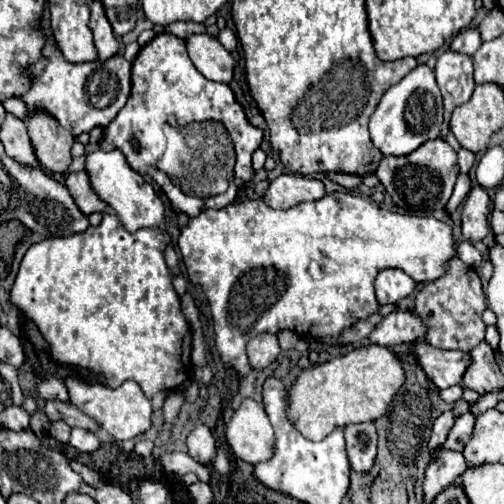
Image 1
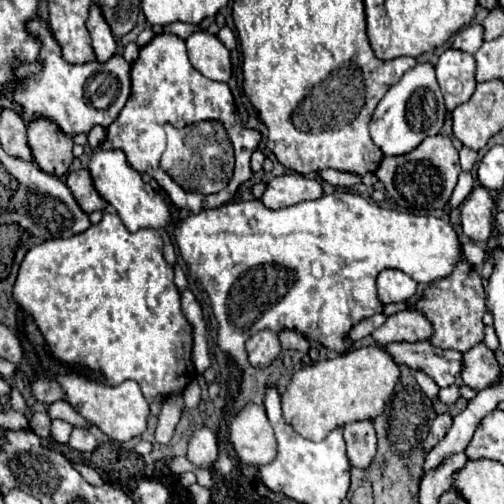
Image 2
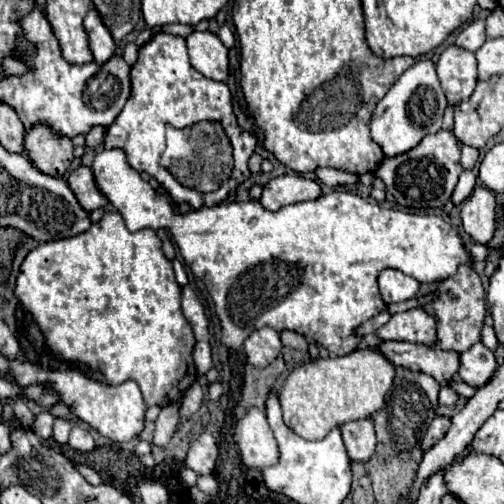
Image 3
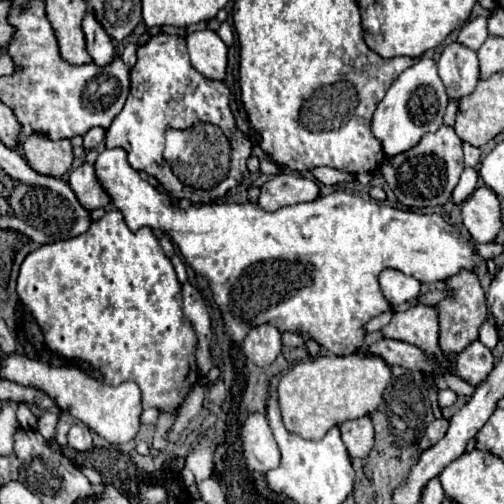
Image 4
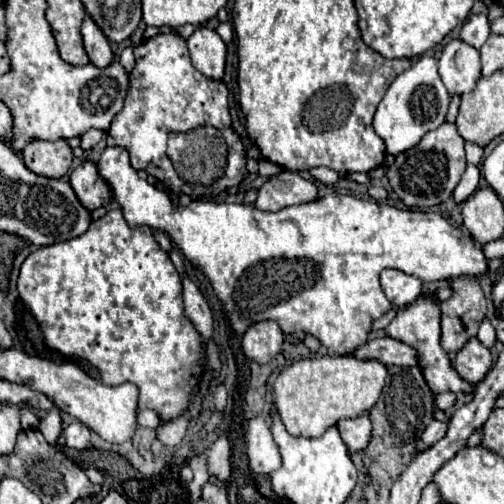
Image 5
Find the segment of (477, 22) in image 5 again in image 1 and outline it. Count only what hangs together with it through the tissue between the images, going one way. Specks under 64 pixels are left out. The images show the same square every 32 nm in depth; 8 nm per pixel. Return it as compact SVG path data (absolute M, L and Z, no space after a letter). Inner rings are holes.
M466 28L462 32L458 32L450 44L452 50L456 52L462 52L462 54L474 54L482 44L482 38L480 38L480 30L478 28Z

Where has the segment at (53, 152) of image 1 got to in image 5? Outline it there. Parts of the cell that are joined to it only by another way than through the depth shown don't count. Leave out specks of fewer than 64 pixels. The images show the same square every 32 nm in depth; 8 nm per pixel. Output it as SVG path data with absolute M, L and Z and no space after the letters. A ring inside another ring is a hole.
M32 140L24 152L22 160L28 170L46 178L62 178L72 166L72 150L64 140L44 142Z

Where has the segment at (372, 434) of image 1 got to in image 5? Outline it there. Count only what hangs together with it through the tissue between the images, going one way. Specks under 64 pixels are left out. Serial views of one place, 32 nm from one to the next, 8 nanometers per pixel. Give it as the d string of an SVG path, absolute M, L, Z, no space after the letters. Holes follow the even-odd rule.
M368 414L364 416L356 416L356 418L344 418L344 420L338 420L338 430L340 430L340 436L344 440L344 444L348 446L350 452L358 452L362 450L368 440L370 440L370 418Z

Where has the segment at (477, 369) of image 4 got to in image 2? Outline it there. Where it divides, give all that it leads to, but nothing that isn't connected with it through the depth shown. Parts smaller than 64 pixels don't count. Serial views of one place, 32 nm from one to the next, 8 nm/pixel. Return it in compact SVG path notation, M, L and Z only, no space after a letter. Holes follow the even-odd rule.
M482 342L470 348L464 354L464 372L460 374L462 382L474 390L484 390L494 384L500 376L500 366L494 358L494 352L488 350Z

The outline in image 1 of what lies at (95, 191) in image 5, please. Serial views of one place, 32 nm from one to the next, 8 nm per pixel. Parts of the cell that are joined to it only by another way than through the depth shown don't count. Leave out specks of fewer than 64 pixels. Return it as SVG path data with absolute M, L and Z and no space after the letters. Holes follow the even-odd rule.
M80 170L80 172L72 172L72 174L68 174L64 184L66 184L66 188L70 190L74 202L78 204L78 208L80 208L84 214L104 212L106 202L102 202L102 200L96 196L96 192L92 190L86 170Z

